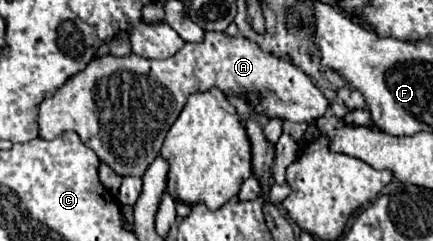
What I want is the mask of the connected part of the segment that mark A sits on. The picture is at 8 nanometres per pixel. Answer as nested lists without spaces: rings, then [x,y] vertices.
[[[206,31],[204,33],[204,39],[200,41],[200,43],[186,43],[176,55],[172,55],[172,57],[168,57],[168,59],[146,59],[146,57],[140,57],[140,55],[134,55],[134,53],[130,53],[130,55],[126,55],[126,57],[116,57],[116,55],[112,55],[112,53],[108,53],[106,57],[94,57],[90,63],[88,63],[88,67],[84,67],[84,71],[78,71],[76,75],[72,75],[72,79],[66,79],[66,83],[64,83],[64,87],[58,87],[56,91],[54,91],[54,95],[50,95],[50,97],[46,97],[44,99],[44,103],[40,103],[40,107],[38,107],[38,133],[40,133],[40,137],[42,139],[56,139],[60,133],[64,133],[64,131],[76,131],[78,135],[80,135],[80,139],[98,155],[98,159],[100,161],[104,161],[106,165],[110,165],[118,175],[136,175],[136,177],[142,177],[144,175],[144,171],[148,169],[148,165],[158,157],[158,153],[160,153],[160,147],[162,147],[162,143],[164,143],[164,137],[166,137],[166,133],[168,133],[168,129],[172,127],[172,123],[178,119],[178,115],[180,115],[180,111],[182,111],[182,107],[184,107],[184,103],[186,103],[186,99],[188,99],[188,95],[190,93],[198,93],[198,91],[208,91],[208,89],[212,89],[212,87],[216,87],[216,89],[220,89],[224,95],[236,95],[236,97],[242,97],[244,101],[248,101],[252,107],[254,107],[254,111],[256,113],[260,113],[260,115],[266,115],[266,117],[276,117],[276,119],[284,119],[284,121],[296,121],[296,123],[300,123],[300,121],[306,121],[306,123],[310,123],[310,121],[314,121],[314,119],[318,119],[320,115],[324,115],[326,111],[328,111],[328,99],[324,97],[324,93],[312,83],[312,79],[304,73],[304,71],[300,71],[296,65],[292,65],[292,63],[288,63],[288,61],[284,61],[284,59],[280,59],[280,57],[276,57],[276,55],[272,55],[272,53],[266,53],[266,51],[262,51],[254,41],[250,41],[250,39],[246,39],[246,37],[230,37],[230,35],[226,35],[226,33],[218,33],[218,31]]]

